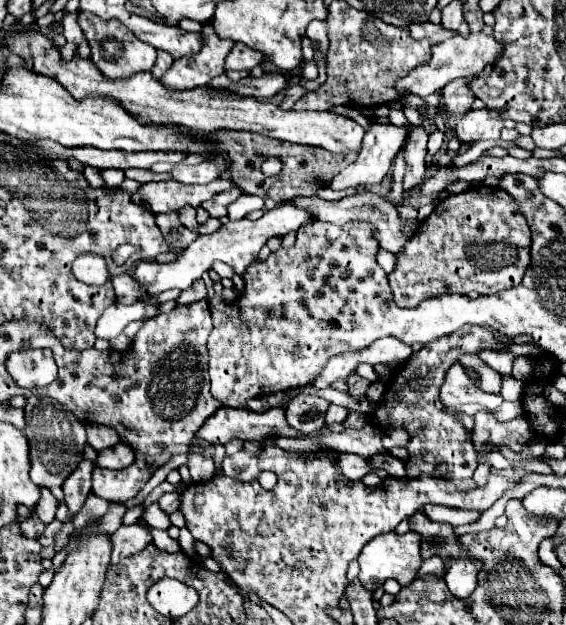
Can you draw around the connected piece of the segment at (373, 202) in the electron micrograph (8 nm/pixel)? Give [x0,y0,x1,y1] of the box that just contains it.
[283,193,416,253]

